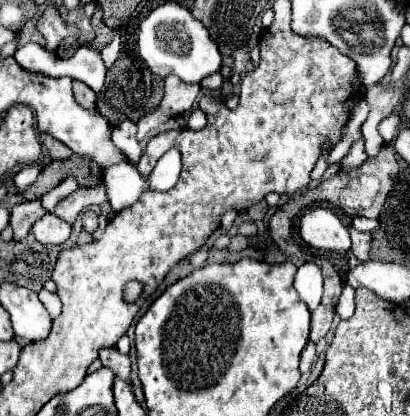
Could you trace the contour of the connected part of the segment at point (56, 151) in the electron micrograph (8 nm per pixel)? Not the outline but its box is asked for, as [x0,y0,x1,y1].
[40,133,72,159]

